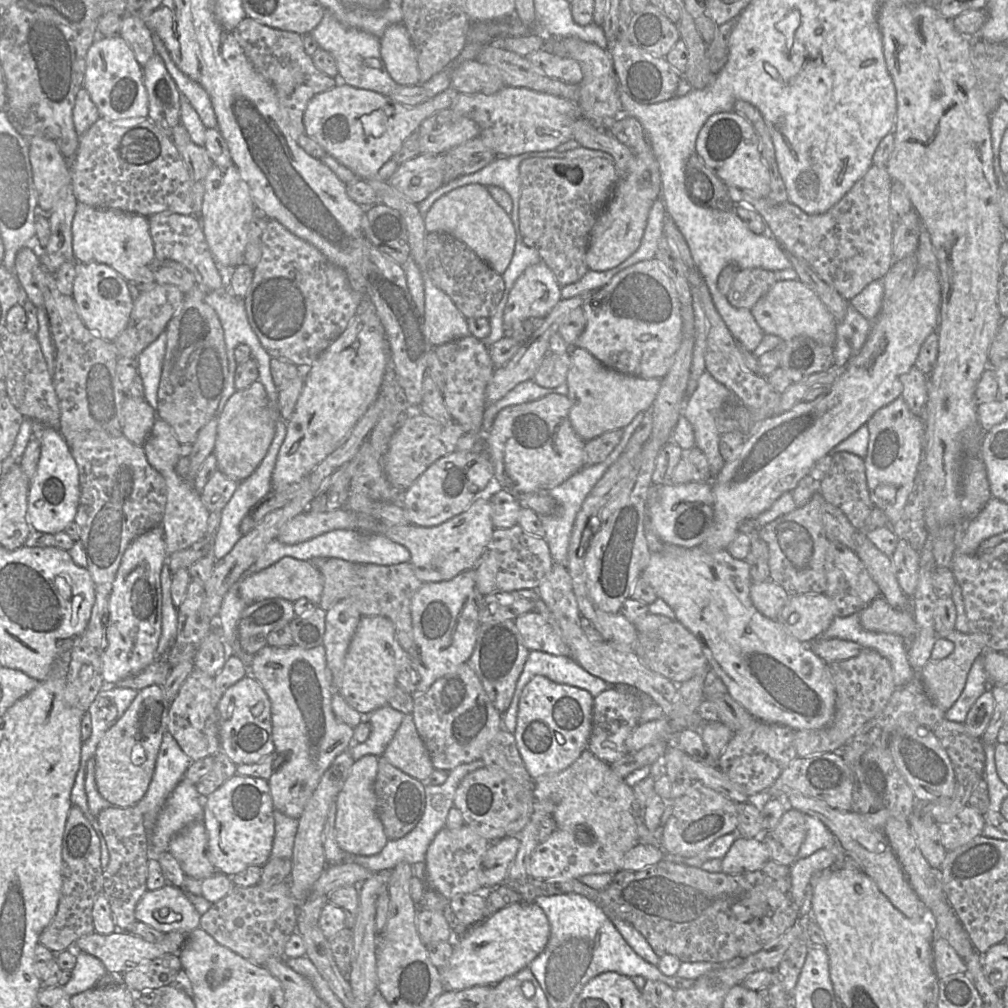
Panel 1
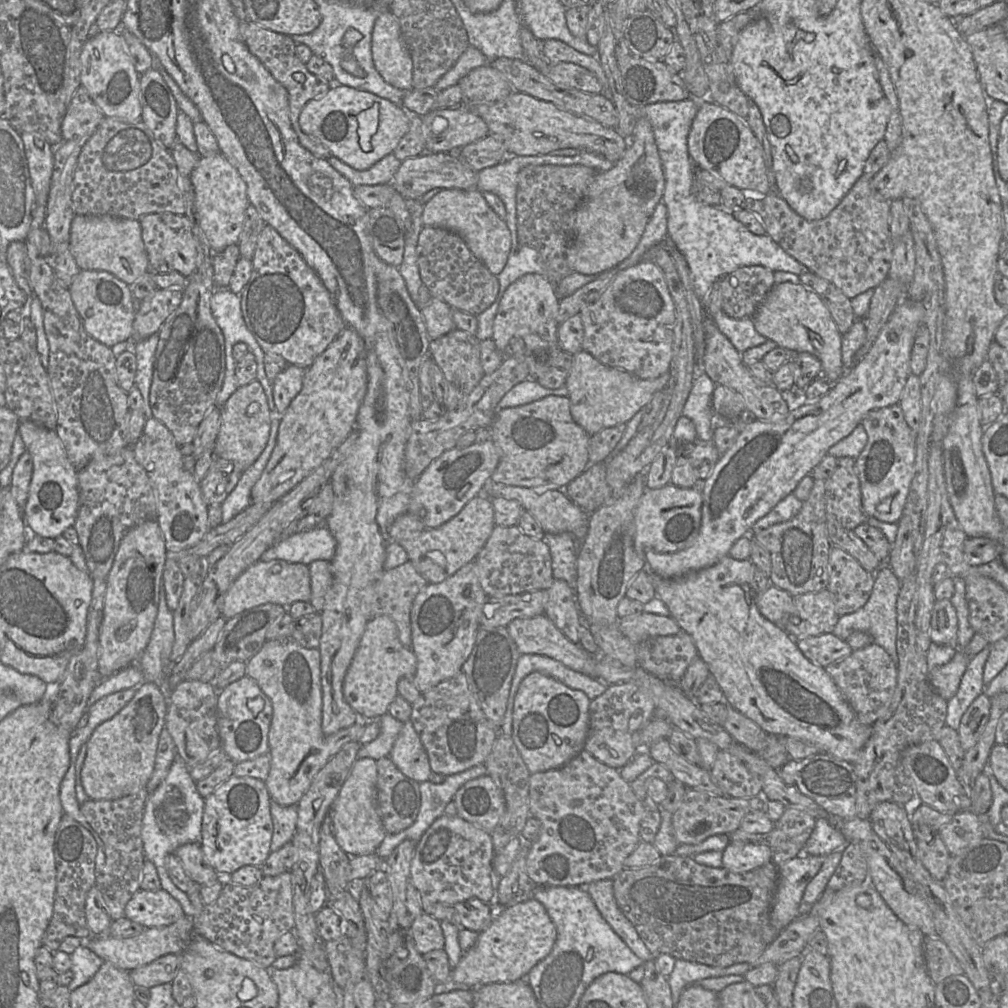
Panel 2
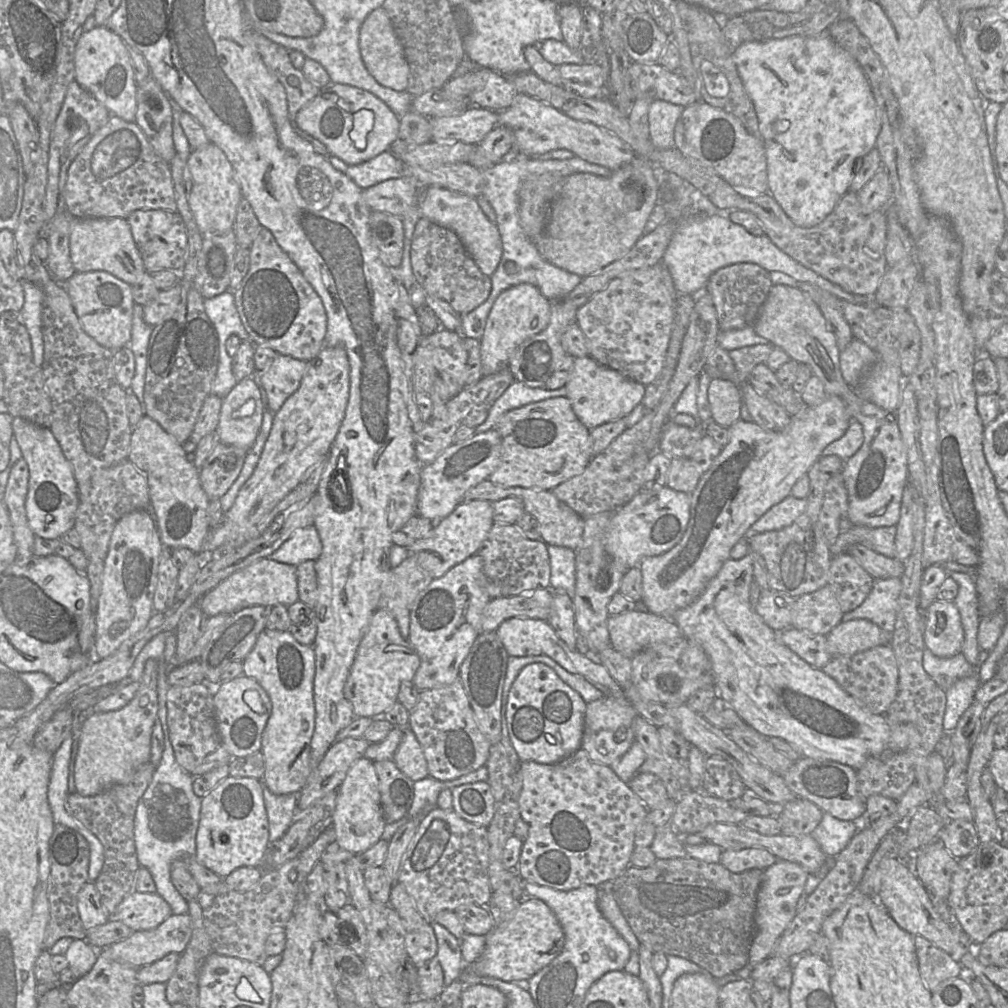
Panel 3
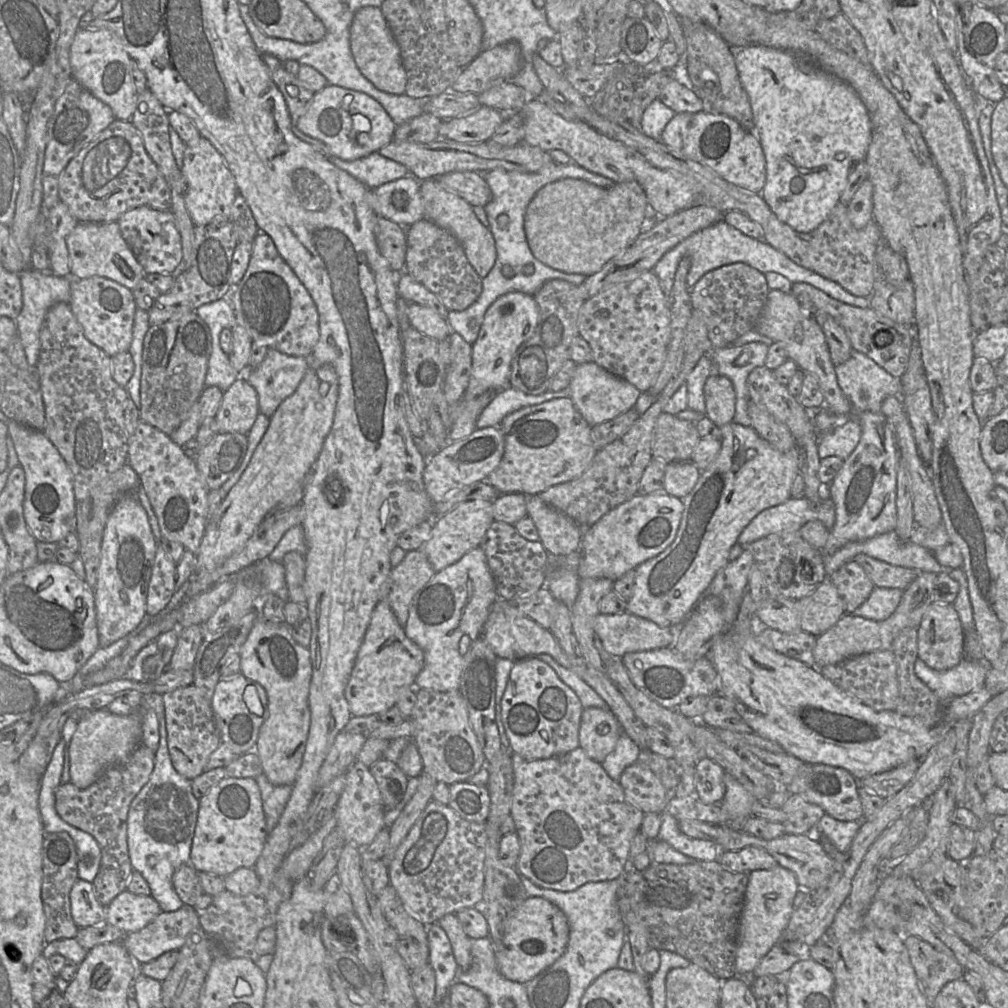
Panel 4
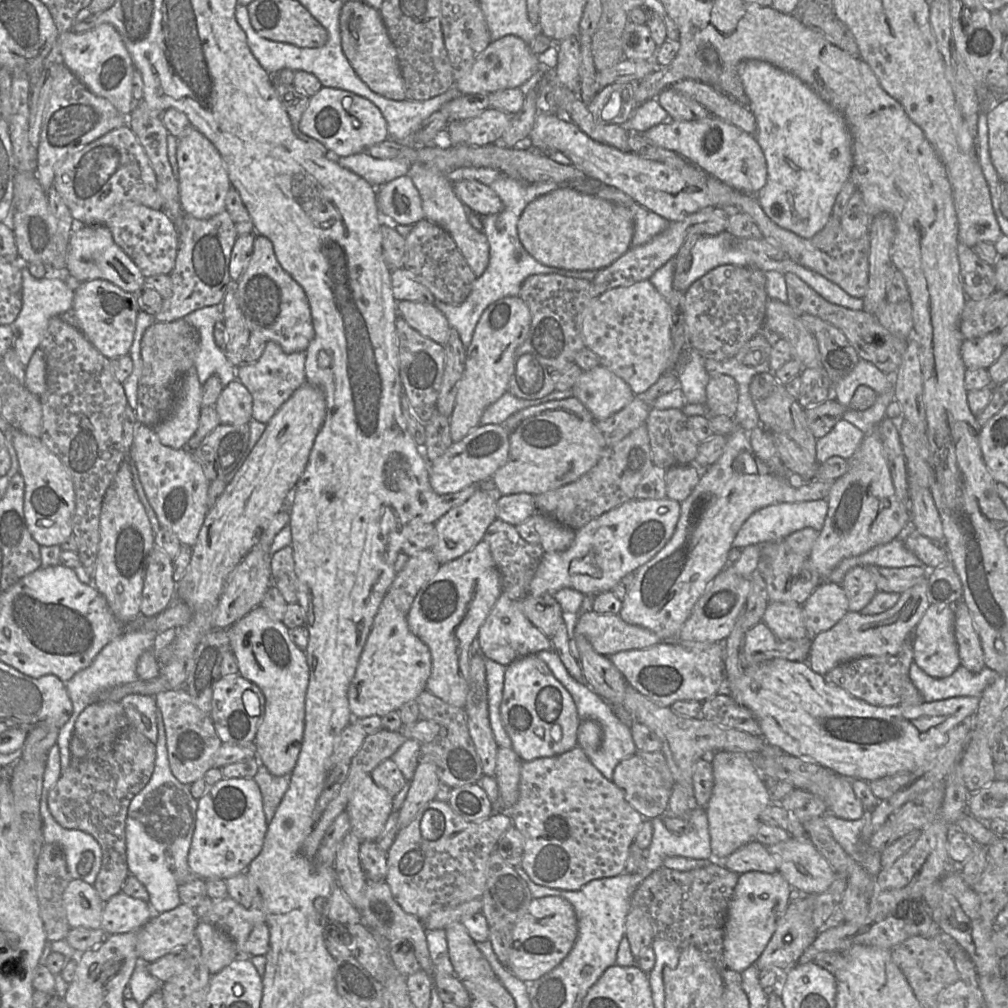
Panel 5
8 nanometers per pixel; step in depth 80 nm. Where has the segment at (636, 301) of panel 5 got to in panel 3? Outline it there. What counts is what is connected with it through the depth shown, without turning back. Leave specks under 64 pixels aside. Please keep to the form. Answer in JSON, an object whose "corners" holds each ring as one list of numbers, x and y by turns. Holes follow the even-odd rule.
{"corners":[[663,263,624,272,578,308,576,320,588,339,589,355,599,364,647,386,661,373,666,359,674,320,674,298,662,281]]}

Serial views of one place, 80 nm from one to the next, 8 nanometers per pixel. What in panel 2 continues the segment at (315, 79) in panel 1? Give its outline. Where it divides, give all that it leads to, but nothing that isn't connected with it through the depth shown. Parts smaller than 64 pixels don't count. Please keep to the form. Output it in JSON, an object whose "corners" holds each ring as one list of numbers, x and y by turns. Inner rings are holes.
{"corners":[[247,19,240,23,240,34,249,51,266,67,272,76,282,84,289,95,289,114,291,125,298,135,300,143,312,154,329,159,332,154,320,141,304,133,299,124,299,116,304,106,312,99,325,95,331,88,330,82,312,74,296,54,297,43,286,34,280,34,264,28]]}

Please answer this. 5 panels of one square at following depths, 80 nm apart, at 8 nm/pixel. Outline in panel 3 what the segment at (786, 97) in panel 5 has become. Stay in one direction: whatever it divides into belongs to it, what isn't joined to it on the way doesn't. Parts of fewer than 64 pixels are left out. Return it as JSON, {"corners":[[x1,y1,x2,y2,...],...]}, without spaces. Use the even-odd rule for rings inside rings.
{"corners":[[826,33,746,42,734,51,733,60,757,114,767,160,768,193,797,226,820,224,849,191,862,157,874,148,881,128,864,71]]}

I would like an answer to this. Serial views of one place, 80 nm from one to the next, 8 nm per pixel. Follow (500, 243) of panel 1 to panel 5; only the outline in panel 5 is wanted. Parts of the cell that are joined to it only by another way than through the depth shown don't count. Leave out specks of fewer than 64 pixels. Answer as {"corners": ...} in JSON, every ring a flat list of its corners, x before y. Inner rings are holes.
{"corners":[[414,163,410,167,408,175,420,193,425,218,438,224,452,236,469,267,475,276,479,277,489,263,488,239,483,231,478,231,469,223,465,205,456,195,453,184,446,173,448,172,441,172,436,168]]}

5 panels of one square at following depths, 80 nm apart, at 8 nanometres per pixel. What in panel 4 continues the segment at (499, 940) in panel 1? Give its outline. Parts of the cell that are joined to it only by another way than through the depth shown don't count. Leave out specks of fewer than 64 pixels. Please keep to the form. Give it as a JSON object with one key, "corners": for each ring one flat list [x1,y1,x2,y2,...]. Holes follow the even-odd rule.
{"corners":[[528,897,512,913,499,947,495,947,498,971,508,980,527,984,564,954,568,940,569,925,565,914,544,898]]}

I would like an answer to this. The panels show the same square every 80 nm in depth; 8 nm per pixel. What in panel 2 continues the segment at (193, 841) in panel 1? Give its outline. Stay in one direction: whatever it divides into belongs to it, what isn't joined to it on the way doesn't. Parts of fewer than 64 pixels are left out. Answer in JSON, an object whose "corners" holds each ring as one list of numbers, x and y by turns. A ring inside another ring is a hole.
{"corners":[[200,843,183,844,174,854,179,858,188,876,199,887,212,885,219,880,219,874,205,862]]}

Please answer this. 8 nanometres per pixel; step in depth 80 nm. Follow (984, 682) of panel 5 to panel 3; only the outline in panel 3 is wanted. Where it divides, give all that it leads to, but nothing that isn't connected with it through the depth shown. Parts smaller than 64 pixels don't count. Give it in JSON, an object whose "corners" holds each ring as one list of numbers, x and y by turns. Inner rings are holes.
{"corners":[[925,648,923,668,940,688,947,690,957,680,977,672,978,666,972,666,962,653,940,658]]}

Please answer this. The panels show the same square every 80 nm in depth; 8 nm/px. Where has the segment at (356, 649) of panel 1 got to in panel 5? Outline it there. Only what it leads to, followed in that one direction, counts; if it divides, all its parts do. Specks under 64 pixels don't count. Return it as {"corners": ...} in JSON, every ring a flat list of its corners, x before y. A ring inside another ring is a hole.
{"corners":[[387,592,375,615,371,631,348,689,348,703,353,718,365,718,373,715,383,717,389,712,398,711,403,704,417,699,426,690,426,682,430,674,431,654,429,648,411,632,407,616,396,607,391,595]]}

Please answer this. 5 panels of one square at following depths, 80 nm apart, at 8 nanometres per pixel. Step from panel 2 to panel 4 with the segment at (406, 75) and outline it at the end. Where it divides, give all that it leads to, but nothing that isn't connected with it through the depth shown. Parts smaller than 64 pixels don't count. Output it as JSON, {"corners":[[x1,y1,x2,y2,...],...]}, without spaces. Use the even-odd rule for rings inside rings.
{"corners":[[369,6,355,12,350,28,350,48,360,72,377,89,395,95,405,93,407,76,400,48,381,8]]}

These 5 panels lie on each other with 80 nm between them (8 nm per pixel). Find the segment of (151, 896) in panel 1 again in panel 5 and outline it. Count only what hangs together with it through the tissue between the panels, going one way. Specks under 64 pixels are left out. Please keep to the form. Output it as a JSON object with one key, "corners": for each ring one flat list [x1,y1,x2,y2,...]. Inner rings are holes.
{"corners":[[120,892,103,904,101,928,108,935,138,931,154,914,148,902]]}

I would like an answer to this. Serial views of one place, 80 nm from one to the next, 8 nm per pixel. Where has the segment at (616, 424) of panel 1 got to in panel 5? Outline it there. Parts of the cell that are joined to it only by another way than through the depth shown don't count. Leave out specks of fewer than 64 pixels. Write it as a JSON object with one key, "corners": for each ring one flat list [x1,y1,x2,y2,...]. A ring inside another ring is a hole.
{"corners":[[601,365,582,372,572,390,595,421,611,417,636,397,624,380]]}

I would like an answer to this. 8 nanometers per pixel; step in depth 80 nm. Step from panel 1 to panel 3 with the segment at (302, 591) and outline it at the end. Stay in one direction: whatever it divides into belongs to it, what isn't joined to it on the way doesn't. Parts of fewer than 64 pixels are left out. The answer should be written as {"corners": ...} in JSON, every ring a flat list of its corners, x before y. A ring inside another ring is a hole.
{"corners":[[267,557,230,575,204,594,199,604,204,613,212,617,220,613,233,614,240,609,252,606,272,607,277,604,290,606,297,601,299,601,299,594,296,566,280,563]]}

